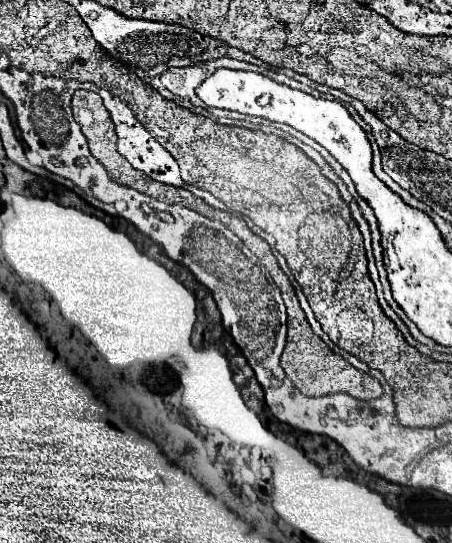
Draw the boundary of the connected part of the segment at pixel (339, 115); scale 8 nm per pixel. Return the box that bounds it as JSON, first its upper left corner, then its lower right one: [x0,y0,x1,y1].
[197,69,371,167]

